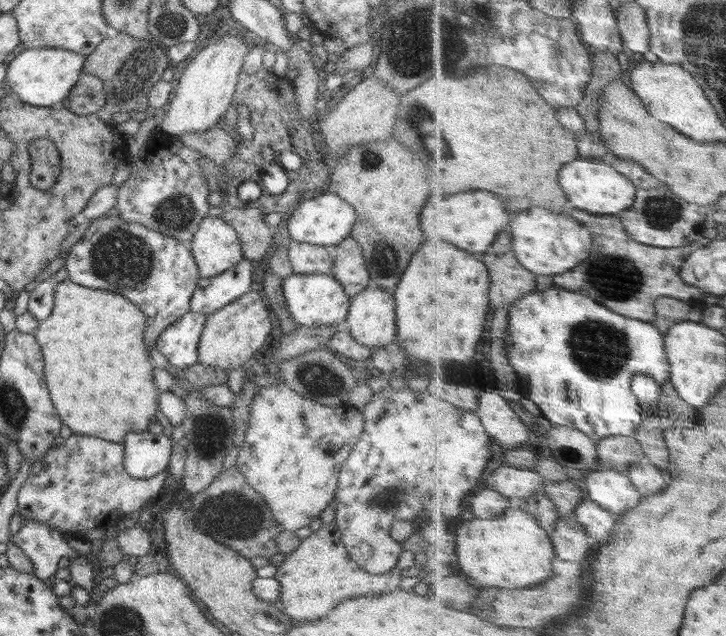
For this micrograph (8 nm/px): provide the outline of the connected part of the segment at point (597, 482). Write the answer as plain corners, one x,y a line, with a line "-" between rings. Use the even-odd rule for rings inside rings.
594,470
584,480
589,498
604,508
624,514
642,502
642,494
628,474
618,470

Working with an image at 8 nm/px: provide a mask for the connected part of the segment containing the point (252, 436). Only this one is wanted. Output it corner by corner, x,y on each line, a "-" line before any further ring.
285,383
258,388
250,407
248,429
244,443
239,447
237,460
240,473
246,477
264,502
270,507
271,516
284,531
310,527
314,518
335,498
338,476
348,459
353,444
363,431
363,414
352,406
332,404
326,406
294,392

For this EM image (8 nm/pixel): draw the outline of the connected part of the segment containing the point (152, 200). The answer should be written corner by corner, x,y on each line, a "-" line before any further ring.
156,128
146,140
146,154
130,162
130,176
119,185
115,206
120,211
119,217
178,239
190,249
193,234
212,207
208,203
212,191
207,184
208,177
202,175
198,165
202,157
201,152
184,146
177,136
166,135

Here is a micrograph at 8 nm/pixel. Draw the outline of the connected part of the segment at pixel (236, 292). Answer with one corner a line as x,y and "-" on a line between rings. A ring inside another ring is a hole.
244,257
236,267
222,274
199,279
191,296
189,310
209,315
255,289
253,268
252,260

